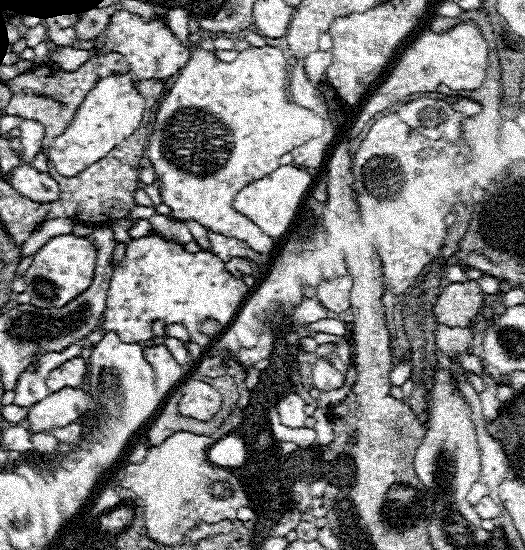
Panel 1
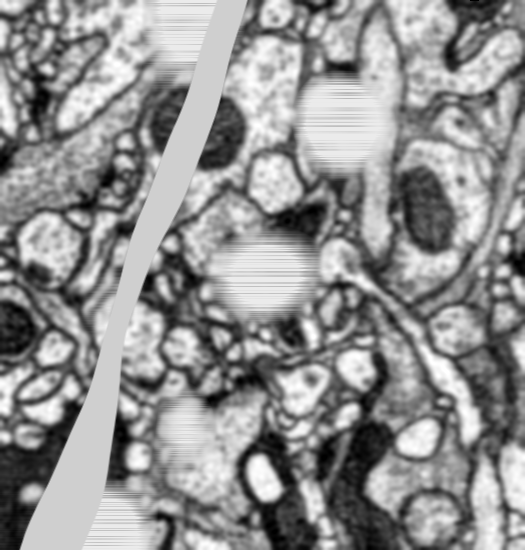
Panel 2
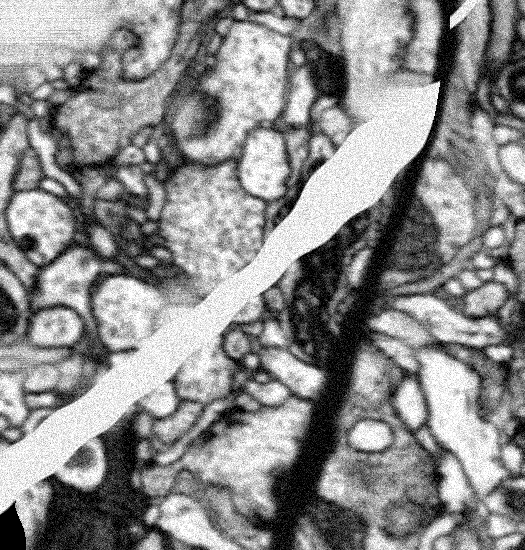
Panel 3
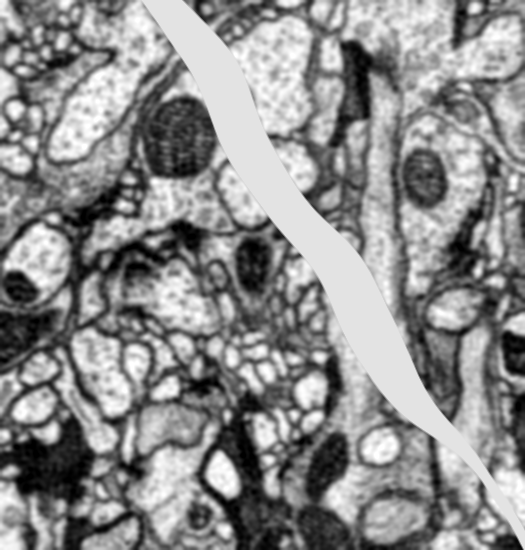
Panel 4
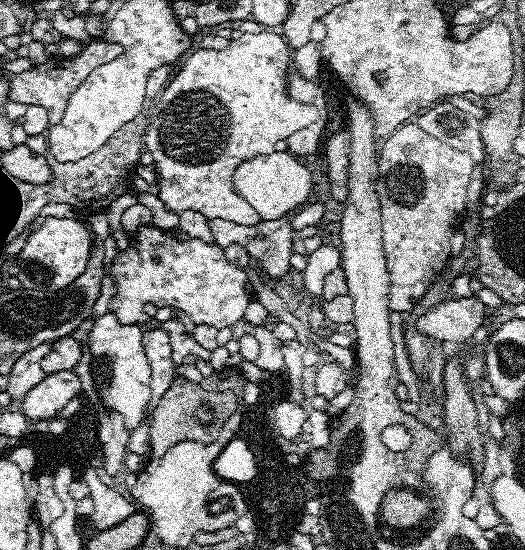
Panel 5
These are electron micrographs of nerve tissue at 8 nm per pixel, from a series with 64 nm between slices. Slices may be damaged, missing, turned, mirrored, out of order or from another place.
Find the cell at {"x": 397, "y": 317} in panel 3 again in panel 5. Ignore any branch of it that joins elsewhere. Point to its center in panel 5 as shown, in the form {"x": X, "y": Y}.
{"x": 457, "y": 321}

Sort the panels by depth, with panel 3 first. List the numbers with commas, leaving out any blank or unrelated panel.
3, 2, 4, 5, 1

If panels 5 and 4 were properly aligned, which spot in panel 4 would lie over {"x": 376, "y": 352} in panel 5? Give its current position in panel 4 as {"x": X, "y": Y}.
{"x": 354, "y": 367}

